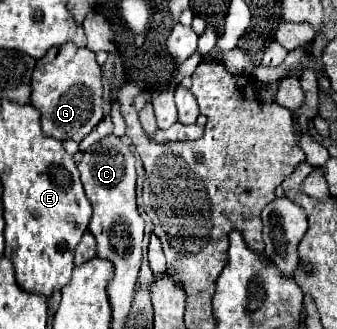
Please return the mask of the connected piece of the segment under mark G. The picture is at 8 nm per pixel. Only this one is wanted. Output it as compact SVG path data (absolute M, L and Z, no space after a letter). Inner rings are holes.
M70 41L64 43L64 47L48 51L34 67L30 103L42 113L44 135L80 143L104 117L104 85L94 53L88 47L78 47Z

